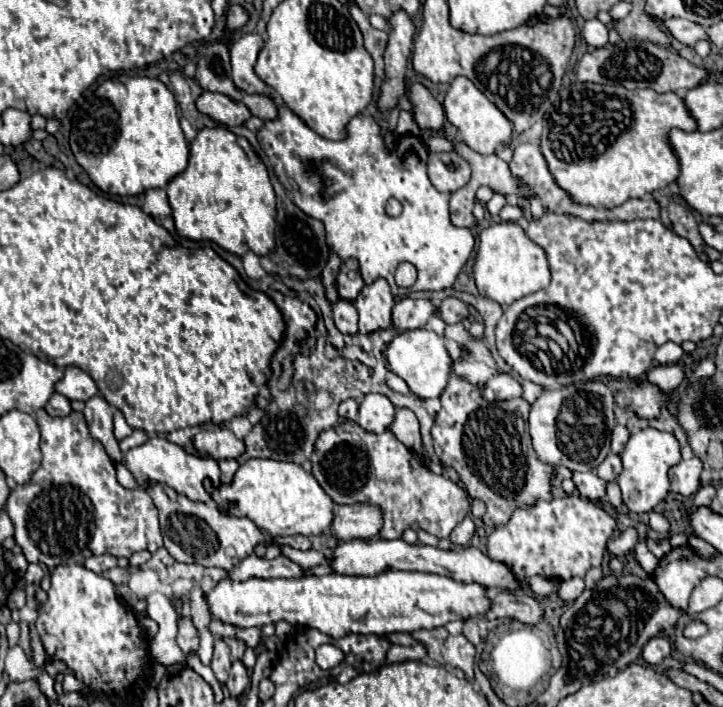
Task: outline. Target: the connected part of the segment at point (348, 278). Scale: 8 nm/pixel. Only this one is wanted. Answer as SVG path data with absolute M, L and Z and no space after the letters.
M347 260L343 266L341 266L341 272L337 276L337 288L339 288L339 296L341 300L349 300L353 302L361 288L363 288L363 280L361 280L361 274L359 274L359 266L355 264L355 260Z

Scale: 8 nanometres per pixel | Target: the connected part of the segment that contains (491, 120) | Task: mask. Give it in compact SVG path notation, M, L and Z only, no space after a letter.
M463 76L455 78L449 86L443 108L445 108L447 120L459 130L461 140L467 146L471 146L475 152L479 152L483 156L489 156L489 154L495 154L499 146L509 146L511 134L513 134L511 120L507 120L507 116L493 102L489 102L483 96L483 92L479 92L475 88L475 84L471 84L471 80L467 80Z

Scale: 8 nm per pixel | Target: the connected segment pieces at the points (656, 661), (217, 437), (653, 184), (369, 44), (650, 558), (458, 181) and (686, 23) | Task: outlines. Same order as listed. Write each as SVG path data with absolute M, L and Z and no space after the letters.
M655 636L651 638L645 646L643 646L643 660L649 666L659 666L663 664L663 660L671 654L671 644L667 638L663 636Z
M217 428L217 430L205 430L199 432L193 438L193 444L199 452L221 460L221 458L239 458L245 452L245 442L239 440L231 430Z
M575 82L559 92L559 106L547 118L541 134L541 152L555 176L555 182L571 192L577 204L595 208L615 208L631 198L647 198L655 190L665 190L679 176L679 158L669 144L669 130L697 130L697 120L675 92L659 94L655 90L627 90L623 86Z
M349 4L351 6L351 16L353 20L357 22L357 26L361 28L363 32L363 38L365 38L365 48L367 52L371 54L373 62L375 62L375 76L379 76L381 80L385 80L385 62L383 62L383 50L385 50L385 42L387 42L387 32L383 30L375 30L367 16L355 6L355 4Z
M640 541L634 548L638 563L648 574L653 574L659 560L649 551L645 541Z
M455 152L429 154L429 178L439 192L455 192L471 180L471 168Z
M649 14L651 20L659 22L661 26L665 26L681 44L687 44L687 46L695 46L697 40L701 38L707 38L705 34L705 28L691 22L691 20L683 20L683 18L665 18L665 20L659 20L657 16Z

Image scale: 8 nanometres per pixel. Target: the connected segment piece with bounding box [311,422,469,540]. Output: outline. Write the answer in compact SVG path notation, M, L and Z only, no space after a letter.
M345 422L339 426L339 432L323 430L315 442L315 450L311 456L313 464L313 476L319 480L323 490L331 496L335 504L355 504L355 502L367 502L375 504L383 512L383 532L381 536L387 540L401 538L405 528L413 530L425 530L437 538L449 538L453 528L467 516L469 512L469 498L467 492L455 484L453 480L445 476L437 476L429 472L427 466L419 460L419 456L411 450L407 450L393 432L383 432L383 434L369 434L365 432L359 424L355 422Z

